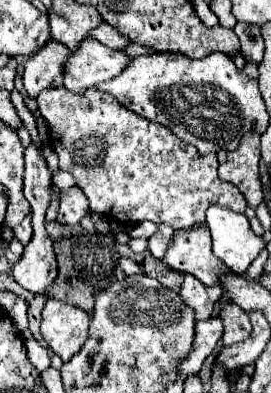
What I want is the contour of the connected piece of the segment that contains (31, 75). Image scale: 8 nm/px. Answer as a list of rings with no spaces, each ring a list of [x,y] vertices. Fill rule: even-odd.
[[[47,43],[41,51],[31,55],[25,63],[23,71],[23,85],[29,97],[37,99],[37,95],[47,87],[61,87],[63,85],[63,63],[69,57],[69,49],[61,43]]]

